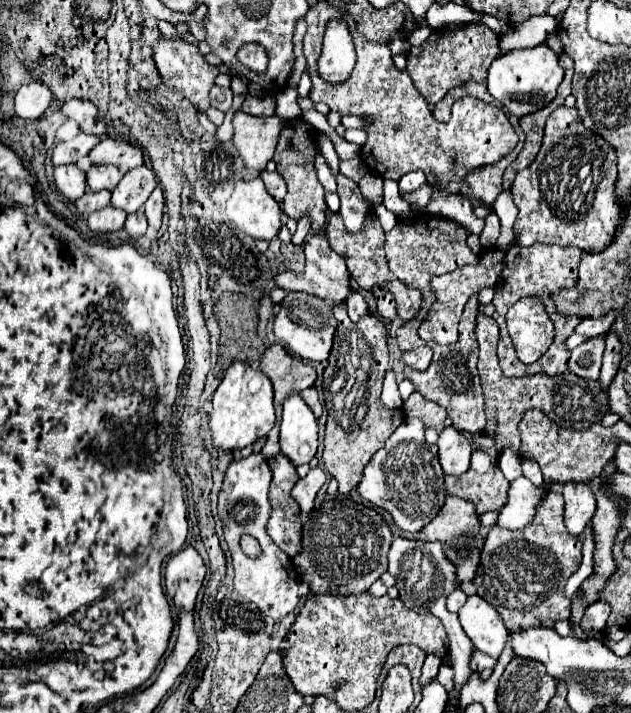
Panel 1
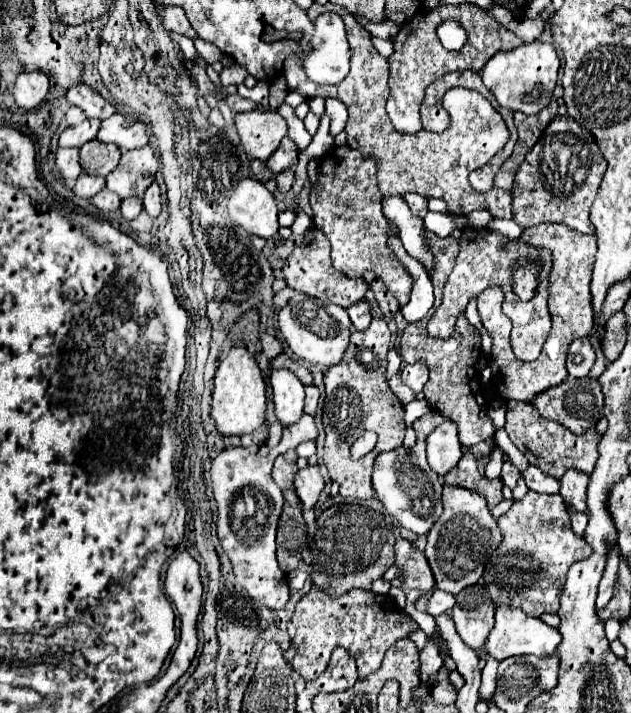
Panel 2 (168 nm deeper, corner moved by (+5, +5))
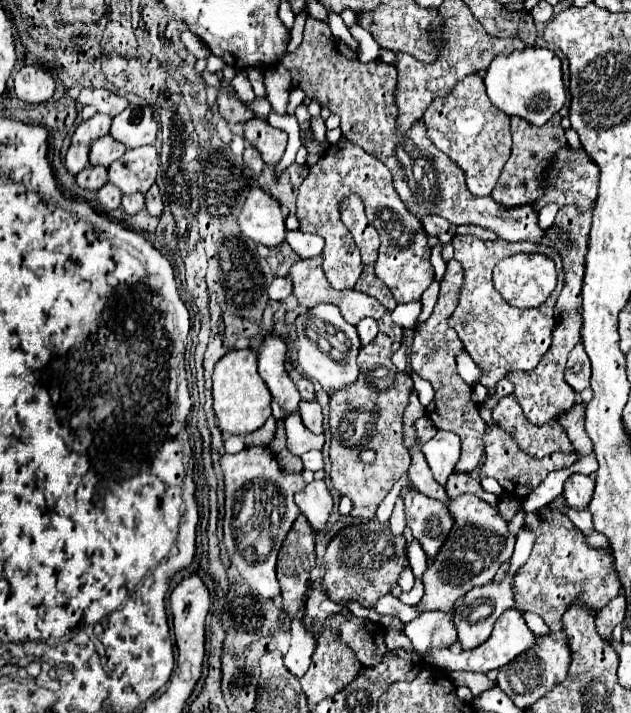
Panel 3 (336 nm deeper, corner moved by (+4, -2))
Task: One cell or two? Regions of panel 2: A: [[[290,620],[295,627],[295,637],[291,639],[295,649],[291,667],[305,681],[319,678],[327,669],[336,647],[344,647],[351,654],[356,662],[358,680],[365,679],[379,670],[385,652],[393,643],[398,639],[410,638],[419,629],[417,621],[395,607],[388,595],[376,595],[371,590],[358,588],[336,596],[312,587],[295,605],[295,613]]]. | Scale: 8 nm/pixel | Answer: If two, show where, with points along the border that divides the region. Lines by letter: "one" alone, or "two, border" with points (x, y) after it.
A: one

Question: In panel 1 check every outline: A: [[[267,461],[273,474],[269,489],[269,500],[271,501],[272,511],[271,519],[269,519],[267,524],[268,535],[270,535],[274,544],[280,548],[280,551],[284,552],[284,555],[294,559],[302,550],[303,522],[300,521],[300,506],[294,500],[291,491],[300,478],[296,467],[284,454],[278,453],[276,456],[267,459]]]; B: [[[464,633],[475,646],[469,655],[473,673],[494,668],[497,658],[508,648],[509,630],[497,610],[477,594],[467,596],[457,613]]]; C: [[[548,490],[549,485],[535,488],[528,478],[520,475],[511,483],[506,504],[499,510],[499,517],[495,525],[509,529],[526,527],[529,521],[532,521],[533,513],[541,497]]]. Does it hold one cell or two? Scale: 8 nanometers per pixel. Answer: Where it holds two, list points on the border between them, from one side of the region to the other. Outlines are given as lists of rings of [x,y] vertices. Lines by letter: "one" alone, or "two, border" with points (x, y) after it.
A: one
B: two, border (475, 647), (486, 653), (496, 659)
C: one

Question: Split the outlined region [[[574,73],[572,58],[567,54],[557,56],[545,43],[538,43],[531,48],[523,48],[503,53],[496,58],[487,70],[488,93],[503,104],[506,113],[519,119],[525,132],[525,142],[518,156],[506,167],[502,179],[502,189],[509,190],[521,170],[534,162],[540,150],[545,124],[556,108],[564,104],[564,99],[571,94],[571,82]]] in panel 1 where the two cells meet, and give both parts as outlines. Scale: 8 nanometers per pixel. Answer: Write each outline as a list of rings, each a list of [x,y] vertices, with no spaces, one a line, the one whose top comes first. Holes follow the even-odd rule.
[[[538,43],[537,46],[512,50],[496,58],[487,70],[487,89],[495,100],[503,104],[506,113],[519,119],[550,104],[564,76],[559,56],[545,43]]]
[[[562,53],[559,56],[559,63],[562,69],[564,69],[565,76],[557,88],[557,94],[554,100],[542,108],[542,110],[519,118],[520,126],[523,132],[525,132],[525,142],[514,162],[509,164],[504,171],[502,179],[503,190],[509,190],[516,175],[534,162],[543,141],[545,124],[548,121],[548,117],[556,108],[562,106],[565,102],[564,99],[571,94],[571,82],[574,73],[572,58]]]

